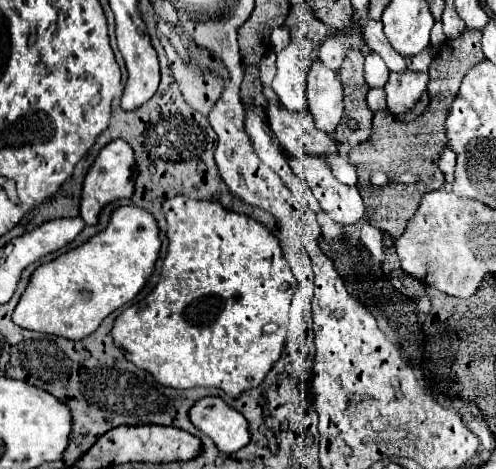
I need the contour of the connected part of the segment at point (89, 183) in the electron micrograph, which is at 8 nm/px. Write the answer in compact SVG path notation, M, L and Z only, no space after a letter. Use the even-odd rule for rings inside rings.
M114 140L108 146L100 150L94 164L90 166L84 184L82 184L82 198L80 198L80 218L86 224L96 224L98 214L102 206L106 206L112 200L118 198L130 198L134 192L134 176L136 176L136 164L134 164L134 152L124 140Z

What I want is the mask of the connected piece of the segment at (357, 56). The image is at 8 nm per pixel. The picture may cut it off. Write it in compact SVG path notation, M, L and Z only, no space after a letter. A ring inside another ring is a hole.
M348 50L342 68L338 72L344 88L344 116L336 128L336 140L348 150L354 148L358 142L370 136L372 112L366 106L366 92L368 86L362 76L364 54L358 50Z

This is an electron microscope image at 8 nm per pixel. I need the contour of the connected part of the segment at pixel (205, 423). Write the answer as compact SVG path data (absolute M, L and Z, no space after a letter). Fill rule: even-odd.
M206 396L190 408L190 422L210 436L220 452L236 452L250 442L246 418L222 398Z

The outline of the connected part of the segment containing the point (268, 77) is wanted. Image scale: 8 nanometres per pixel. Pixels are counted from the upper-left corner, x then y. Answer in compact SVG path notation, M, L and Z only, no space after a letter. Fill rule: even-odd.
M274 52L266 54L262 60L260 60L260 82L264 88L270 88L272 86L272 80L274 80L274 72L276 72L276 60L274 60Z

